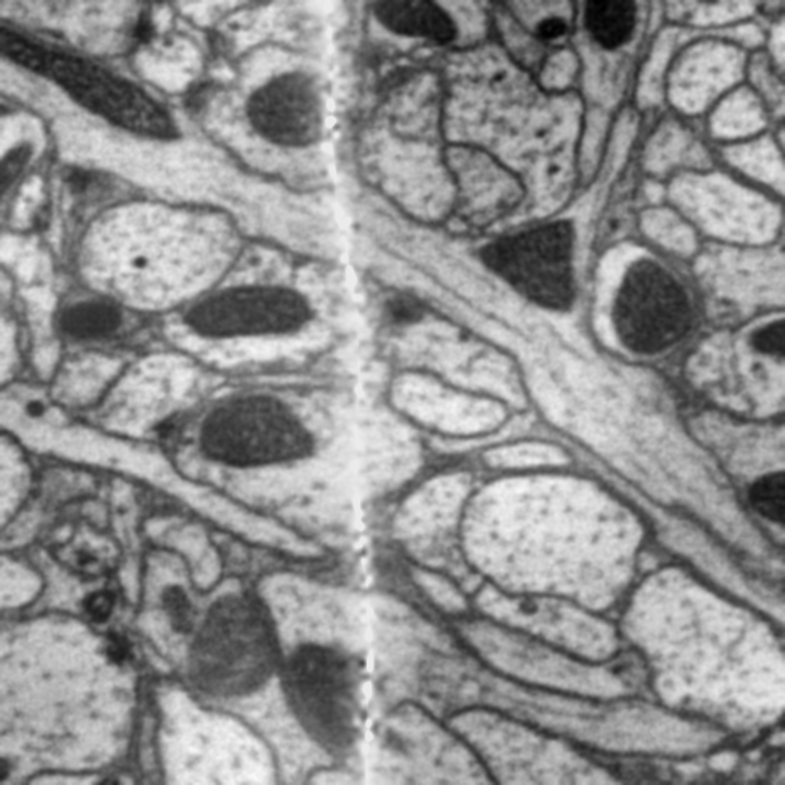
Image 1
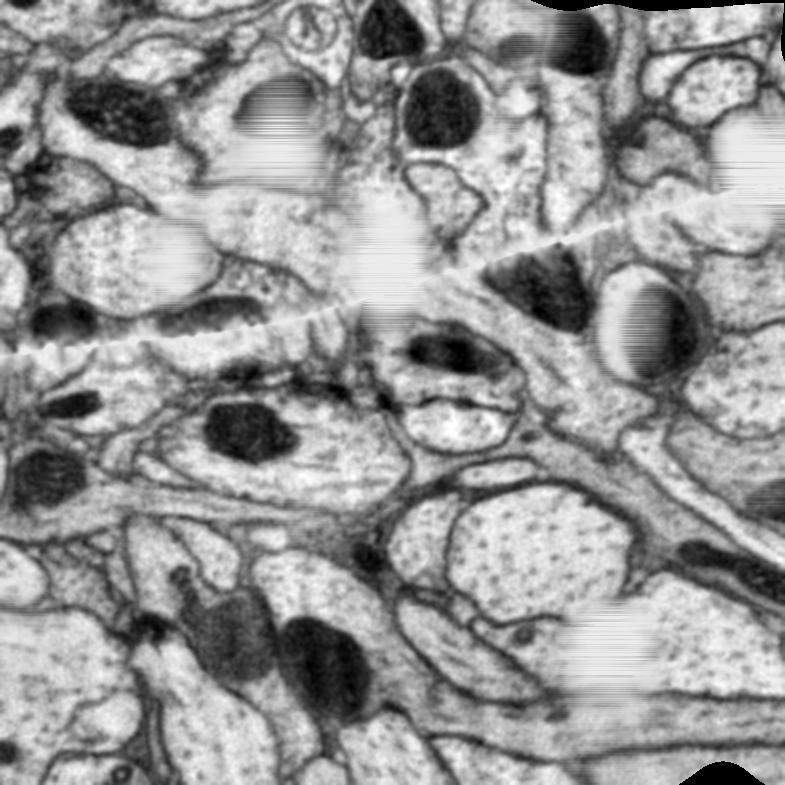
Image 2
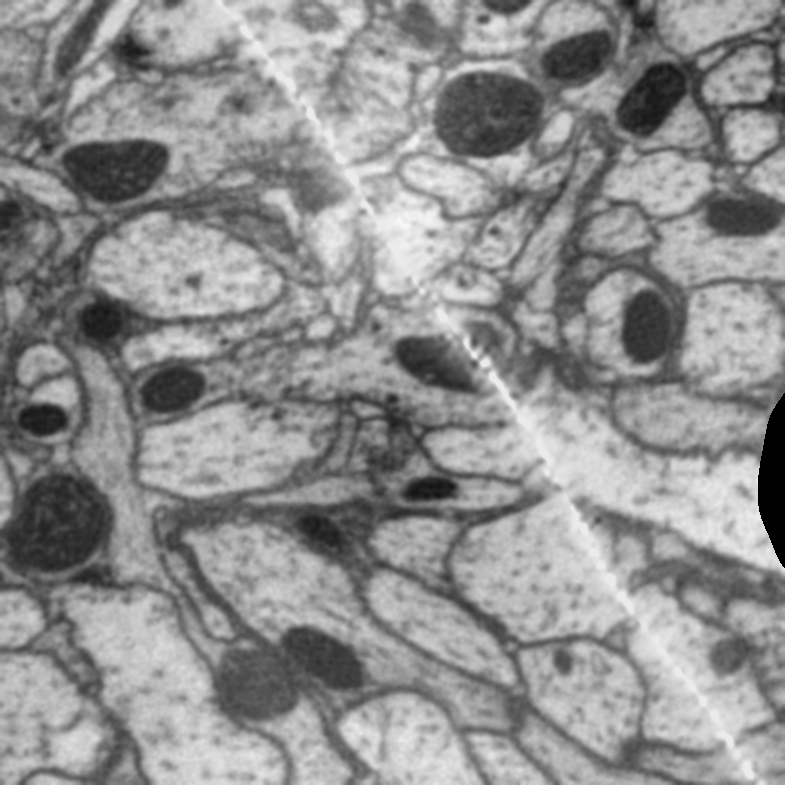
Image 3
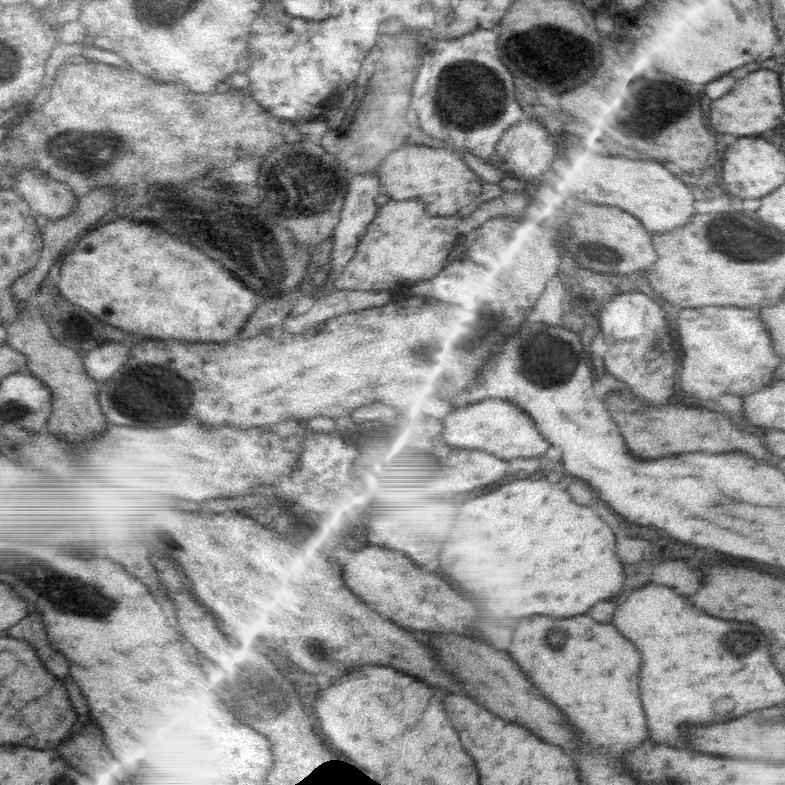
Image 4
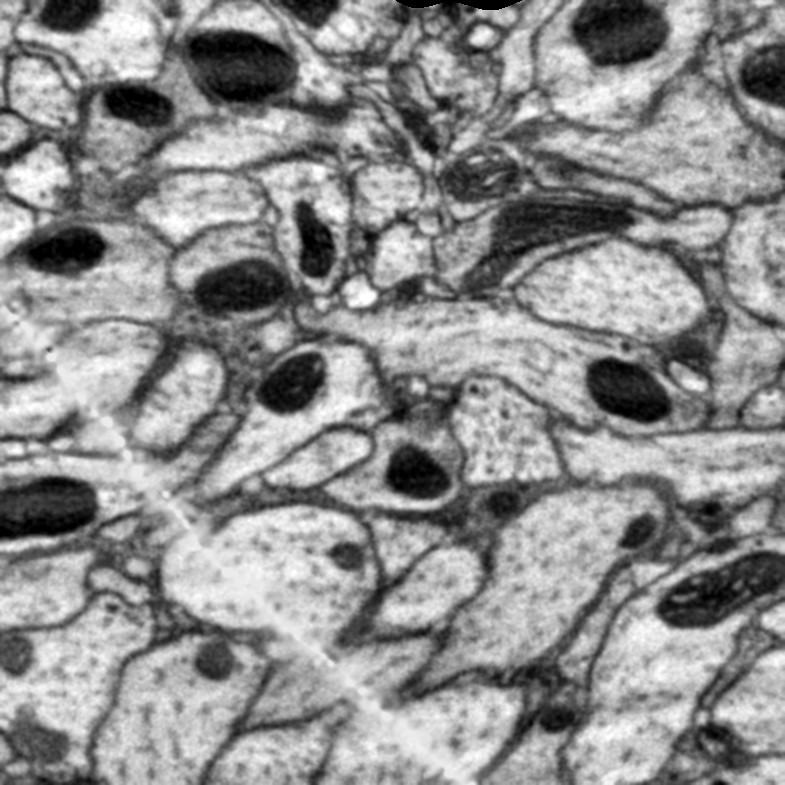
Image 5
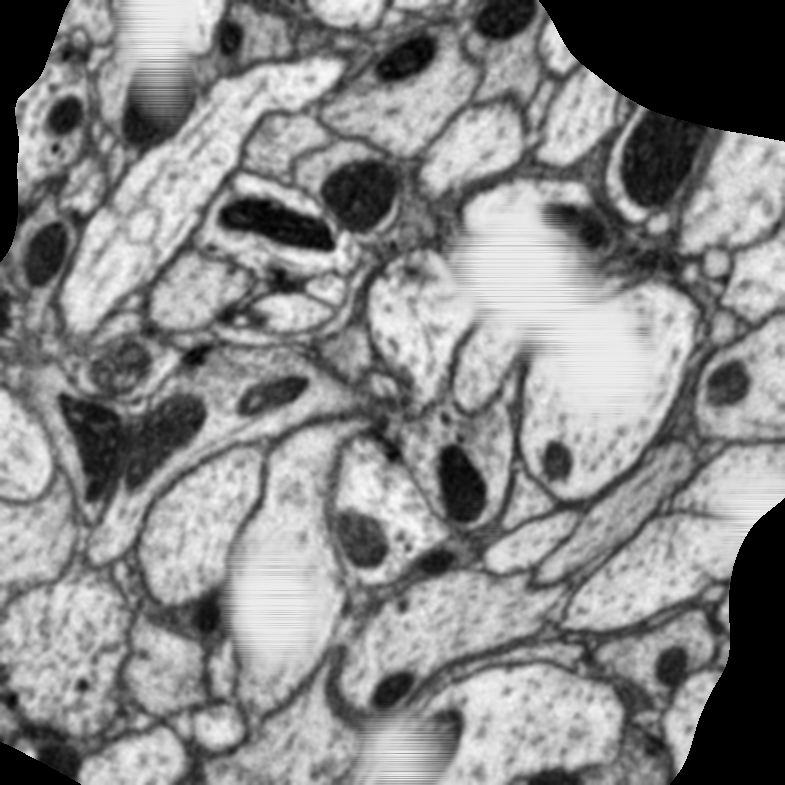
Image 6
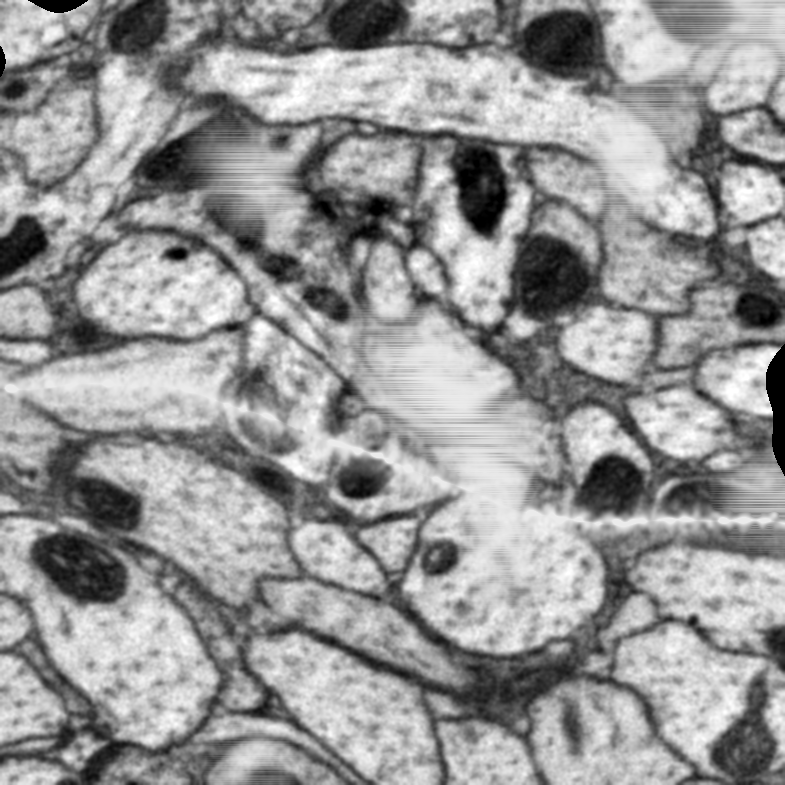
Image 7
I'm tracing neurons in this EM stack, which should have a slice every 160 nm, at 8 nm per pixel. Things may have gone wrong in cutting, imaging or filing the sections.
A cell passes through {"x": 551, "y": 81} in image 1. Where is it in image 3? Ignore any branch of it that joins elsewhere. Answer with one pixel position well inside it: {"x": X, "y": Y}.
{"x": 557, "y": 133}

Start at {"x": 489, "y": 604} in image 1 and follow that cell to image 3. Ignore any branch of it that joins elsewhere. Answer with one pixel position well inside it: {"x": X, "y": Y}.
{"x": 605, "y": 714}

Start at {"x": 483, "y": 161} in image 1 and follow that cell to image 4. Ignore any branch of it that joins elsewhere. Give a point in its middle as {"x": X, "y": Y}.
{"x": 443, "y": 183}

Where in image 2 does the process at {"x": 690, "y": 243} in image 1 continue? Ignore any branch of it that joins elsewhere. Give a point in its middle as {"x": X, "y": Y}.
{"x": 658, "y": 242}

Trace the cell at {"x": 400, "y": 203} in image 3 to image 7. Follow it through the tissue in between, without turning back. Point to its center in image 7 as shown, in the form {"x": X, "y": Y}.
{"x": 389, "y": 291}

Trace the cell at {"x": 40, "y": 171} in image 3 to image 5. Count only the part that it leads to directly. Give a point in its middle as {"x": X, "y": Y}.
{"x": 482, "y": 254}

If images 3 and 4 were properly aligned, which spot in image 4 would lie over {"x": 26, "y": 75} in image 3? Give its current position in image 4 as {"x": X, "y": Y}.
{"x": 5, "y": 52}

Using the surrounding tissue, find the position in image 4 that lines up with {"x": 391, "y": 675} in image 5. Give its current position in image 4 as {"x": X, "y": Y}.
{"x": 416, "y": 650}

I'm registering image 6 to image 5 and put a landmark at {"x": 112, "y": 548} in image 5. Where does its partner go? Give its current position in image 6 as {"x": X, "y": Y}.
{"x": 682, "y": 232}

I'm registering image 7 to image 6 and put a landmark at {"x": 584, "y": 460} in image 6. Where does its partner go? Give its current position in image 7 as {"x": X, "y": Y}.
{"x": 458, "y": 584}

